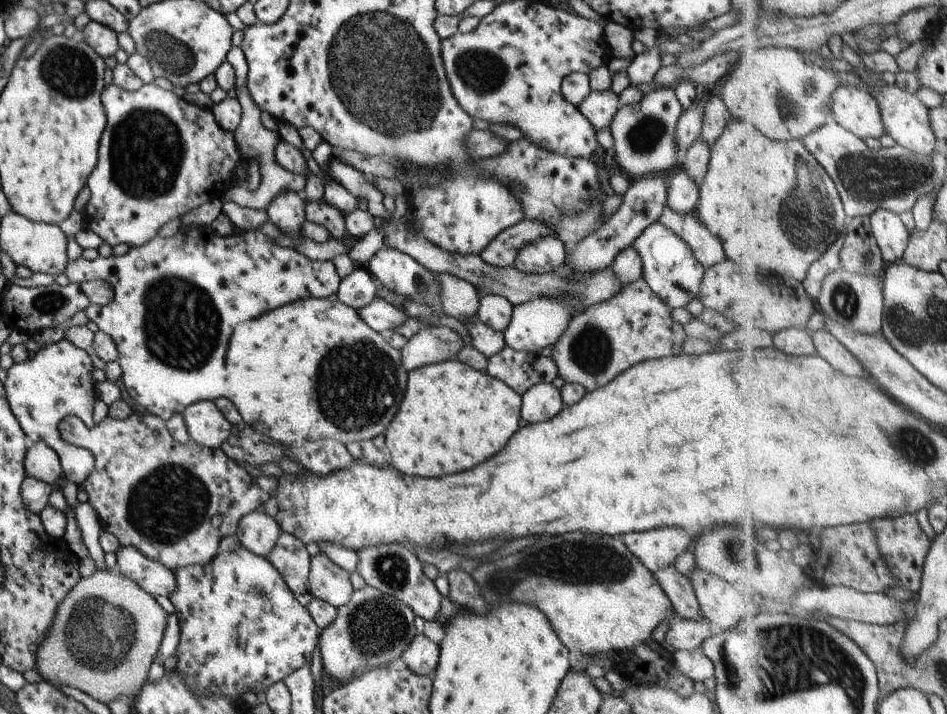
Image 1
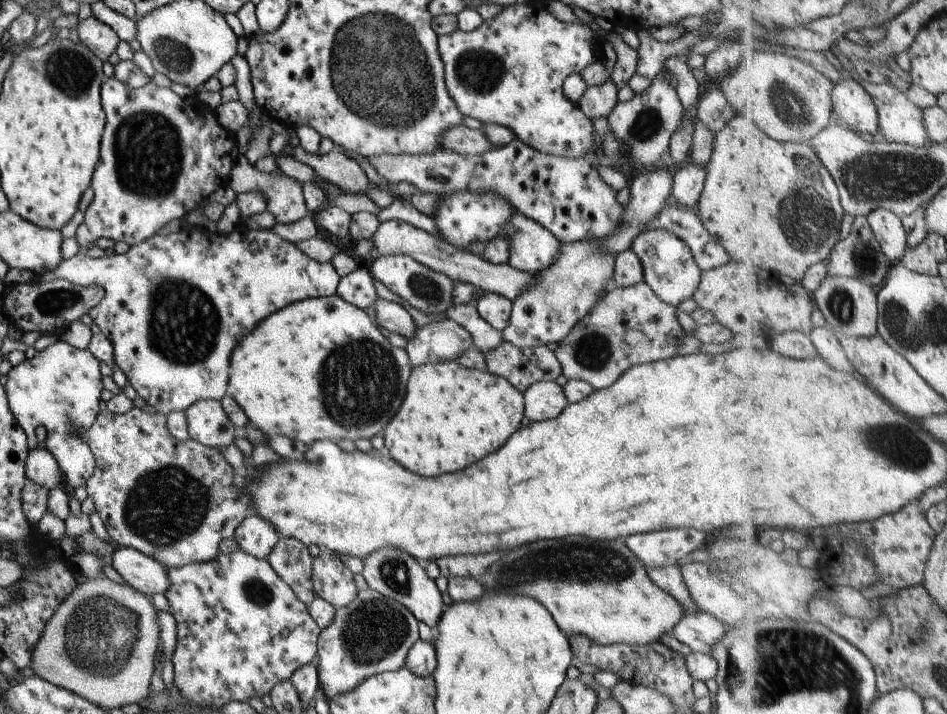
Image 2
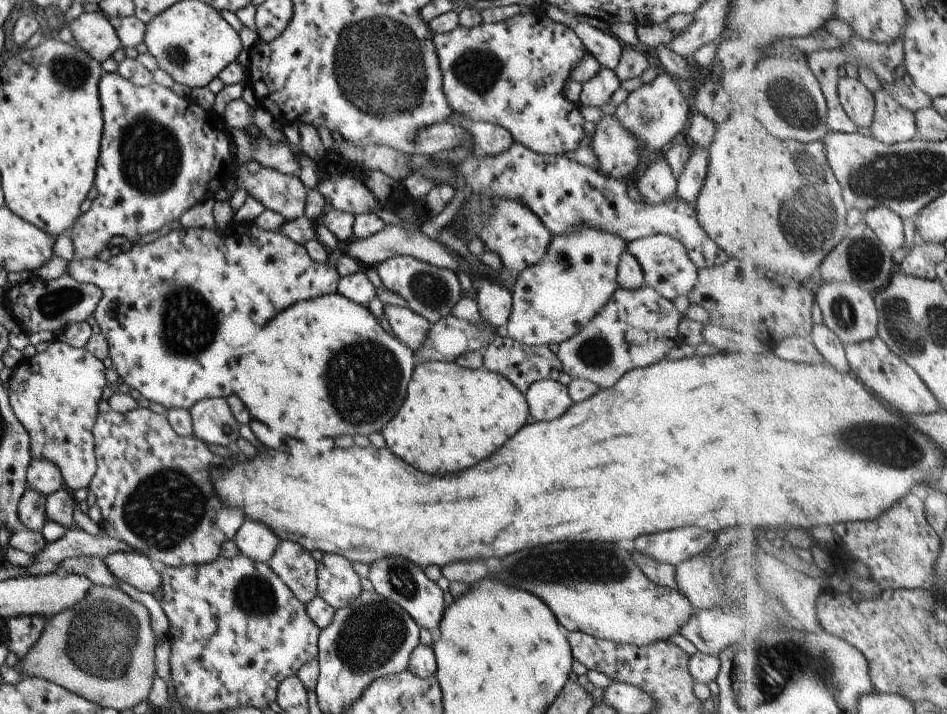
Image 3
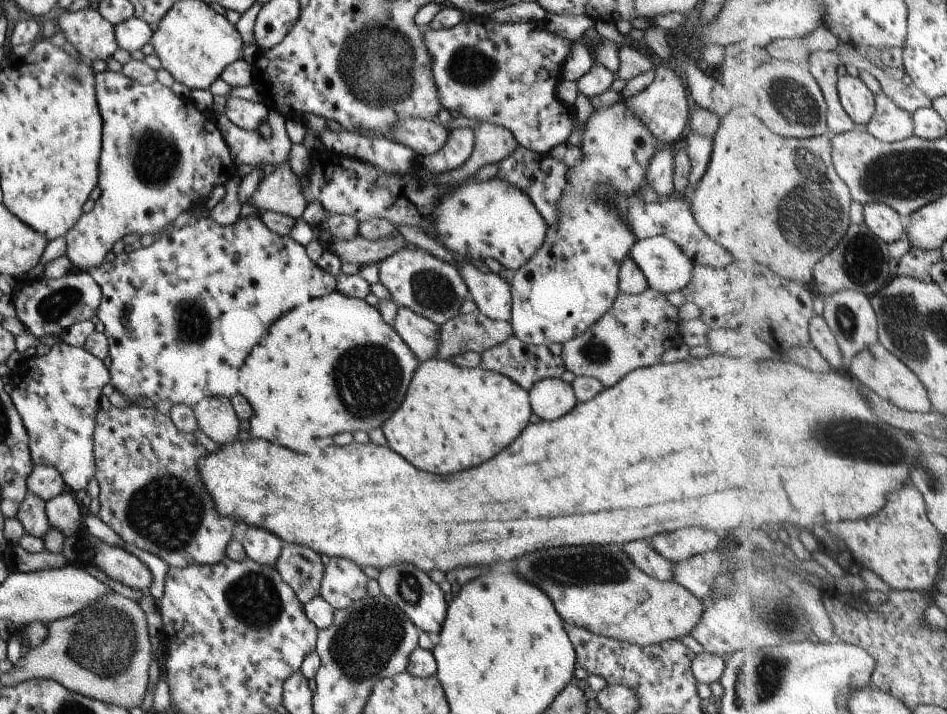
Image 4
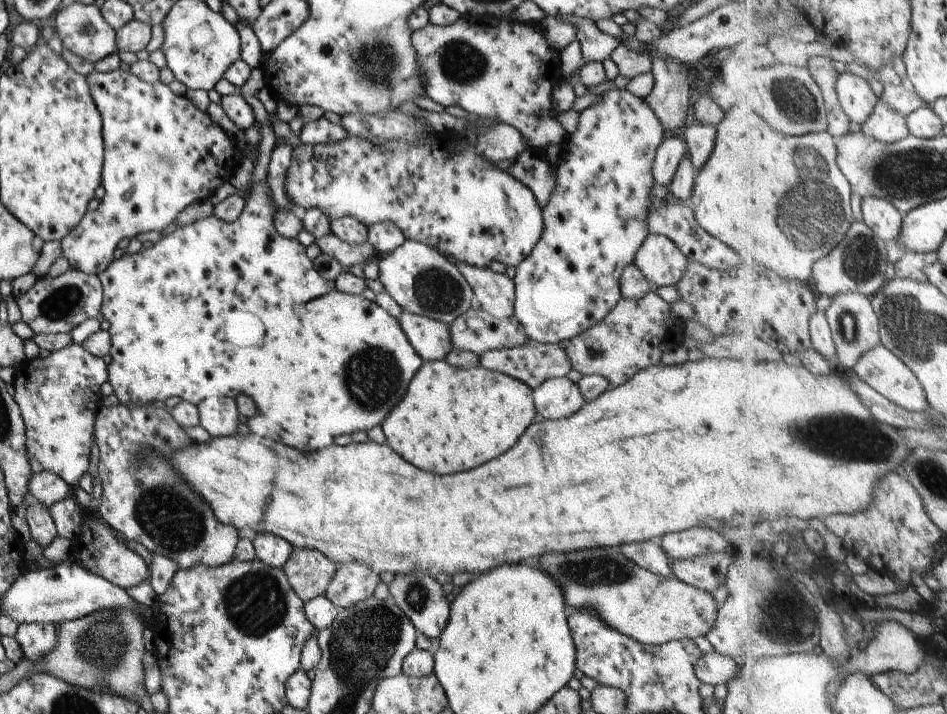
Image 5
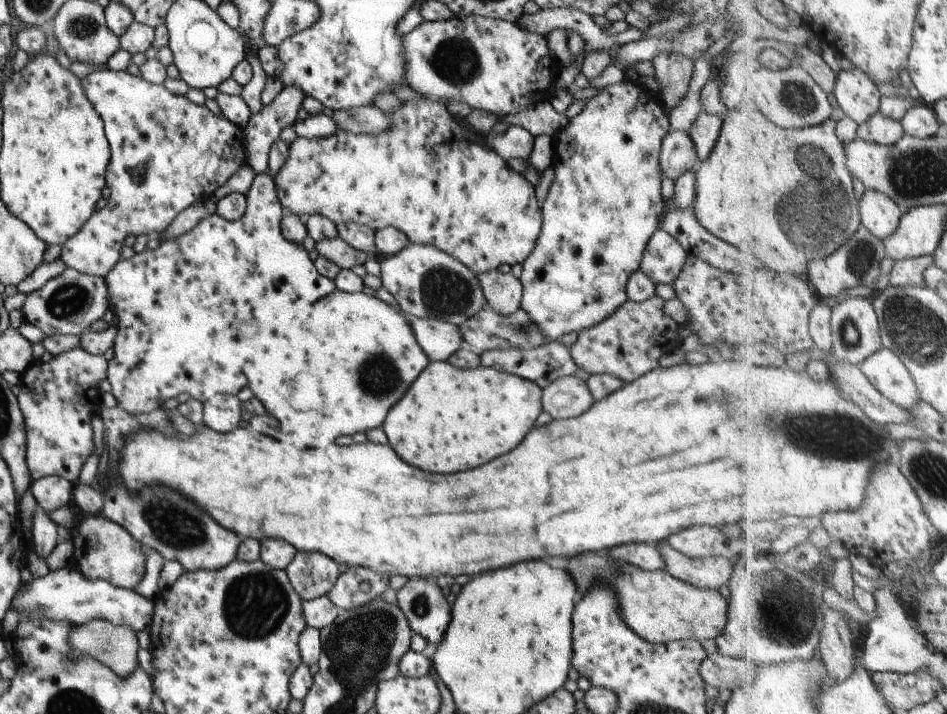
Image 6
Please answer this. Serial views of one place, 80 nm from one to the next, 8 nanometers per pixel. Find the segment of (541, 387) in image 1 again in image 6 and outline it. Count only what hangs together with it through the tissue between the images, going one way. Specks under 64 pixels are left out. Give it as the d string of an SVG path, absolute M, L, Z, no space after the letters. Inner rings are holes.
M577 376L555 378L541 390L541 410L553 418L571 418L583 414L593 404L585 381Z

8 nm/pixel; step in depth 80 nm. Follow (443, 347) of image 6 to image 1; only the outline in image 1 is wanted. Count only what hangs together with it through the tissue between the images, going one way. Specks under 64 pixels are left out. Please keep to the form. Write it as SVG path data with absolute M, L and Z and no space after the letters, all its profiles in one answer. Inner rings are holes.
M377 296L356 311L358 317L361 317L368 327L382 335L392 333L393 328L401 326L407 319L407 314L403 310Z

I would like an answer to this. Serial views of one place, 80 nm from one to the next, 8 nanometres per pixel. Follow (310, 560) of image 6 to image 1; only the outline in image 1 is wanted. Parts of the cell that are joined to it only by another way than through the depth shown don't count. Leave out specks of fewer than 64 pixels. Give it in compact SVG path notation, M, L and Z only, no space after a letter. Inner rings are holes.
M281 532L275 541L275 546L269 551L267 559L279 573L296 601L306 607L312 596L308 584L310 556L305 551L305 545L298 538Z

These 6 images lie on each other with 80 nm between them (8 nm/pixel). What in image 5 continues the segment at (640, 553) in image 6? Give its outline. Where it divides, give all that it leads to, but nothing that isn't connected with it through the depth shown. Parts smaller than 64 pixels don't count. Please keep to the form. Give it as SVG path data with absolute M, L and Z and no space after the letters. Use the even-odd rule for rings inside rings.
M659 540L639 542L639 544L623 544L619 546L619 552L633 562L639 569L647 570L655 576L667 578L671 575L671 560L661 550Z

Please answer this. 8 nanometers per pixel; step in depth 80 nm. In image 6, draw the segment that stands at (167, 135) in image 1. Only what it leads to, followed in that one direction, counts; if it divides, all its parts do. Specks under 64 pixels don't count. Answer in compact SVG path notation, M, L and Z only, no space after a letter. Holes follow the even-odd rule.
M109 69L95 70L95 72L87 74L85 78L81 79L81 86L83 86L83 92L85 92L87 100L91 102L95 113L101 118L103 134L105 134L105 140L107 140L107 146L109 146L109 162L107 162L107 168L105 168L104 178L105 186L109 188L110 193L105 206L101 210L94 211L83 222L83 226L60 245L60 260L65 264L65 267L71 268L76 272L103 278L115 266L115 262L120 260L119 250L122 248L121 244L123 244L123 240L129 237L129 234L133 234L133 236L147 235L151 237L155 233L164 232L179 212L195 204L195 202L208 200L219 187L223 186L239 170L245 163L241 136L242 130L235 126L235 124L231 124L224 117L211 114L204 105L195 106L184 95L171 94L171 92L165 90L165 86L162 86L162 84L146 82L139 76L131 76L131 74L127 74L125 71L111 71Z

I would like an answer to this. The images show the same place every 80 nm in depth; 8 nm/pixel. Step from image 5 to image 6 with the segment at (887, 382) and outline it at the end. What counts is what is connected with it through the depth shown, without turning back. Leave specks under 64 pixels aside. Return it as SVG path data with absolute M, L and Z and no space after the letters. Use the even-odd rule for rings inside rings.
M881 348L879 352L875 352L873 356L869 356L861 366L862 372L869 378L869 381L875 389L891 404L895 404L900 412L904 410L911 410L921 402L921 394L919 388L915 384L915 380L909 371L909 368L903 364L902 359L899 358L893 350L889 348Z

